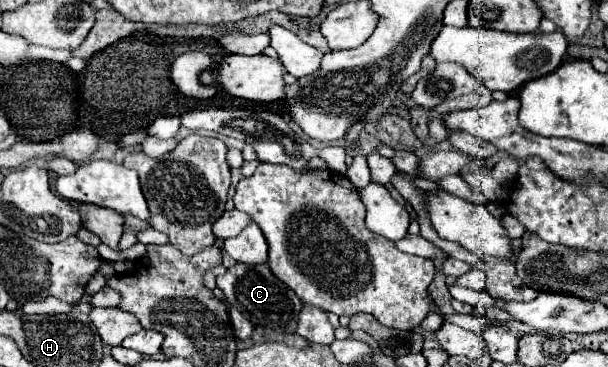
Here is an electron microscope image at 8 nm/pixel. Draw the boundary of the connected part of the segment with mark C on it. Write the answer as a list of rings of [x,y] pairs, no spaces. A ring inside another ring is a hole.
[[[233,264],[223,276],[217,276],[217,288],[225,292],[229,304],[233,304],[237,310],[243,310],[253,326],[295,332],[297,314],[301,312],[301,300],[293,290],[289,290],[273,276],[267,264]]]

